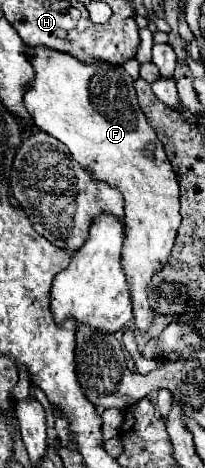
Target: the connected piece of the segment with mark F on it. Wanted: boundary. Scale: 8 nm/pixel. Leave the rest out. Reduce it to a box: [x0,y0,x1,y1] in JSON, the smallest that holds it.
[23,47,181,333]

